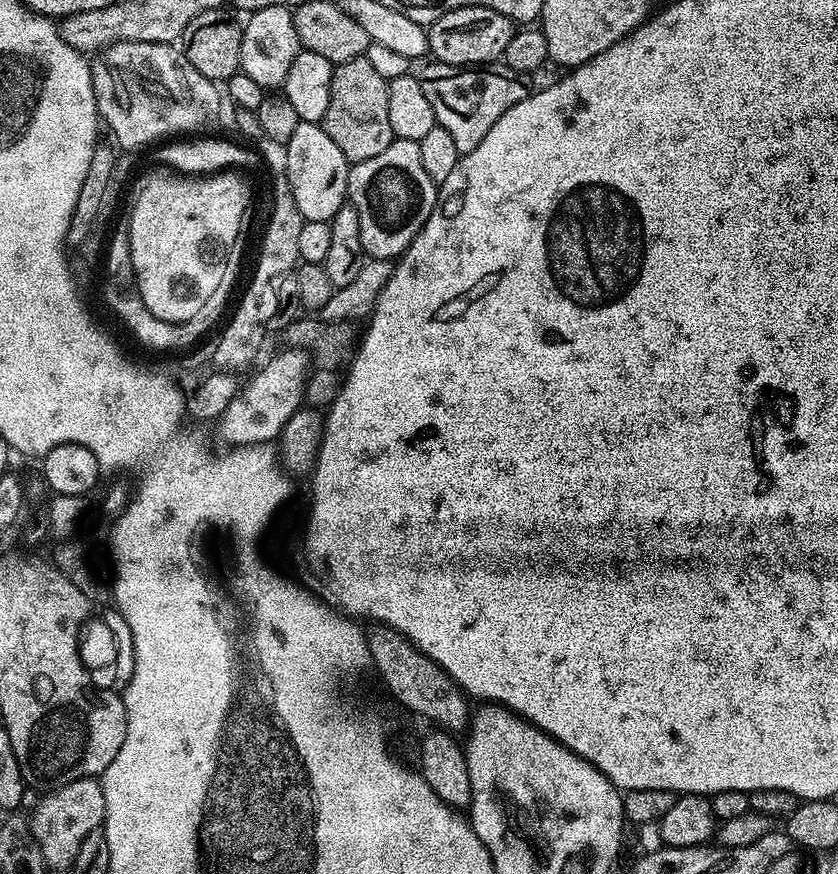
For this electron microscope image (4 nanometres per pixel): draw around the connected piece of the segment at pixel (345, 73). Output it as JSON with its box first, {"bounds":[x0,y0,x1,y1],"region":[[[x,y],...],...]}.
{"bounds":[322,58,394,165],"region":[[[367,58],[351,60],[335,65],[330,82],[330,106],[322,121],[326,134],[342,150],[349,165],[366,162],[386,150],[394,139],[390,130],[390,113],[388,106],[388,81],[382,78],[370,66]]]}

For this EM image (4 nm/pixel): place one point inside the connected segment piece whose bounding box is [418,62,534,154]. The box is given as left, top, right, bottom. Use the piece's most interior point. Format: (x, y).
(467, 101)

